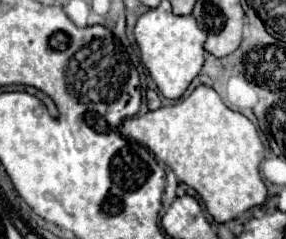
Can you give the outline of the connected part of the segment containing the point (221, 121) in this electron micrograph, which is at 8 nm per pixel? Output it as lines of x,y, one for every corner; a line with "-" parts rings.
199,85
187,99
175,105
125,119
121,135
149,148
179,181
193,187
217,223
239,217
247,209
261,205
267,197
265,183
259,177
265,147
255,125
245,115
231,111
207,85

